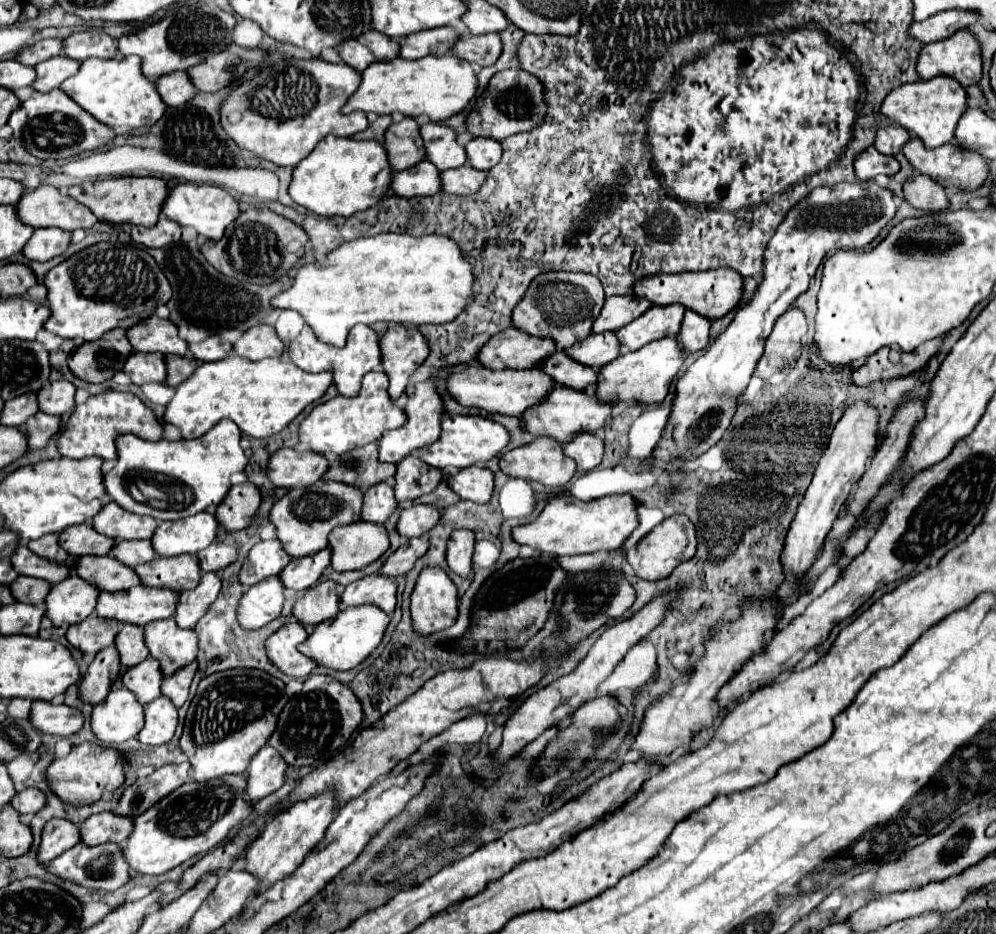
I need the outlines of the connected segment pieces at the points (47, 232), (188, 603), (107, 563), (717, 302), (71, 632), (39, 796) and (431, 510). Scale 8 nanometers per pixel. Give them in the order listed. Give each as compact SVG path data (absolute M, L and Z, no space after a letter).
M36 229L22 249L22 255L30 261L50 261L56 255L62 255L68 249L70 233L62 229Z
M202 573L200 583L194 589L182 591L178 595L176 613L174 613L176 625L180 629L194 629L194 625L198 623L202 613L206 613L206 609L218 597L218 589L220 589L218 575L216 573Z
M78 557L74 561L72 571L94 585L98 591L126 591L138 585L138 577L134 577L134 569L118 563L114 557Z
M714 269L706 273L680 273L680 275L654 275L644 277L642 281L634 283L636 297L648 299L652 305L672 305L680 303L686 309L696 311L698 315L714 321L724 317L730 309L734 309L742 297L742 277L734 273L734 269Z
M90 615L82 623L68 627L66 639L74 649L82 651L84 655L96 655L104 647L114 645L116 633L118 621L98 621L98 617Z
M26 787L24 791L20 791L12 797L10 805L22 815L26 815L26 813L34 815L44 807L44 793L38 791L36 787Z
M412 505L410 509L400 511L396 531L406 537L420 537L428 533L438 523L438 507L434 505Z

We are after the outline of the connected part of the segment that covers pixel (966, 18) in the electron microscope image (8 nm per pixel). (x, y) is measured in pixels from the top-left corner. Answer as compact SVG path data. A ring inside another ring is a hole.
M950 11L950 13L938 13L938 17L930 17L930 21L912 23L908 29L908 35L920 43L934 43L938 39L950 37L954 31L966 29L970 23L978 21L974 13L962 13L962 11Z

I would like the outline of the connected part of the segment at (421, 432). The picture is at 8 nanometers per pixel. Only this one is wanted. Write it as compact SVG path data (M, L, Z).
M426 379L424 383L418 383L416 387L408 385L406 387L406 395L408 395L408 403L404 407L406 423L400 429L394 429L394 431L382 435L380 441L378 441L378 461L382 461L382 463L394 463L394 465L398 465L412 451L422 449L422 445L430 445L430 443L434 443L438 439L440 419L444 415L444 409L442 409L442 399L436 395L434 381Z

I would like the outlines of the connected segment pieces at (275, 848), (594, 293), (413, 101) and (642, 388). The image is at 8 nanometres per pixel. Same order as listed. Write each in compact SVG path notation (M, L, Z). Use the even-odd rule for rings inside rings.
M326 791L314 799L292 805L288 811L276 815L264 827L260 837L246 849L246 855L244 855L244 859L246 859L244 871L258 879L256 895L264 893L276 881L294 873L302 865L302 861L310 853L310 849L314 849L314 845L318 845L318 841L324 837L328 825L334 821L334 815L336 815L334 795L332 795L332 791Z
M546 271L540 273L526 289L522 301L512 309L512 325L528 335L534 337L548 337L556 343L556 349L568 349L570 345L574 345L574 341L580 341L582 337L590 335L592 323L598 317L600 309L604 305L604 291L602 285L598 281L598 277L594 275L586 275L586 273L566 273L566 271Z
M452 53L442 57L430 55L418 61L396 57L390 61L374 63L366 71L362 71L362 83L342 107L342 113L348 115L352 111L364 111L376 115L398 113L404 117L426 115L430 121L440 123L460 113L476 97L476 87L478 81L470 63L454 57Z
M662 339L654 341L634 353L618 355L614 361L602 365L598 371L596 381L596 399L600 403L622 403L622 401L636 401L636 403L662 403L668 395L670 383L674 381L680 365L682 365L682 349L678 349L678 339Z

